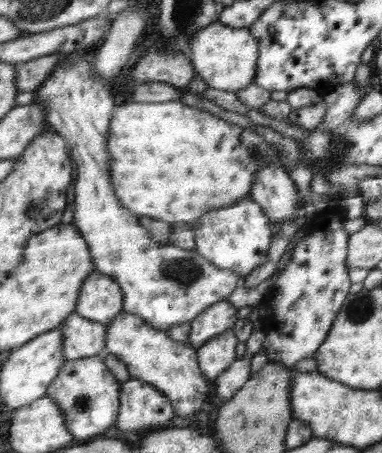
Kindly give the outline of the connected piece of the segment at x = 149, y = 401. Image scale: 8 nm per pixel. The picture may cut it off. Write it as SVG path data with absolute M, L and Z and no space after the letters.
M129 378L121 383L121 408L118 430L152 432L166 428L174 412L170 399L148 382Z

